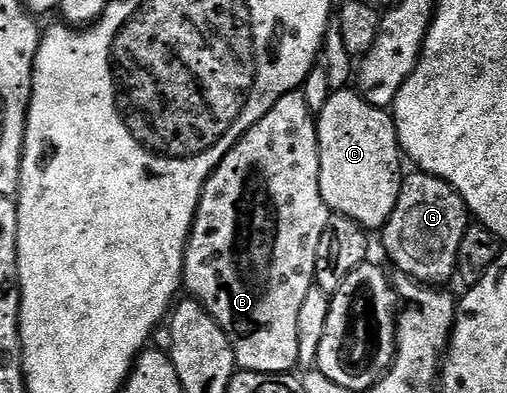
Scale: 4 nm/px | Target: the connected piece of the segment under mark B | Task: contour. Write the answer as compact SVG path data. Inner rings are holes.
M295 91L284 95L240 138L224 155L224 159L215 167L214 174L206 181L198 200L198 210L194 216L194 225L190 228L190 237L186 241L186 254L182 268L182 283L193 300L202 304L208 315L212 317L224 331L234 352L234 363L239 370L247 369L257 373L288 373L293 374L299 368L298 364L298 332L296 323L300 323L300 306L304 304L304 295L315 288L314 272L316 271L316 251L320 251L320 235L324 235L324 227L331 219L329 207L320 195L320 155L318 154L318 127L315 114L308 111L308 103L304 103L304 95Z

